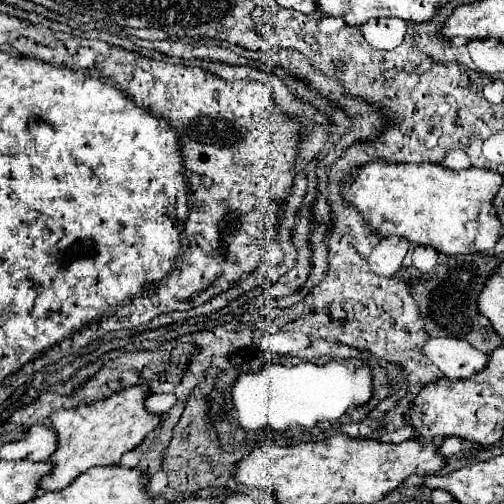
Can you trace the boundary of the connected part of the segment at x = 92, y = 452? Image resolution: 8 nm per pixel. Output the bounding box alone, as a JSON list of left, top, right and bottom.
[38,385,160,493]

